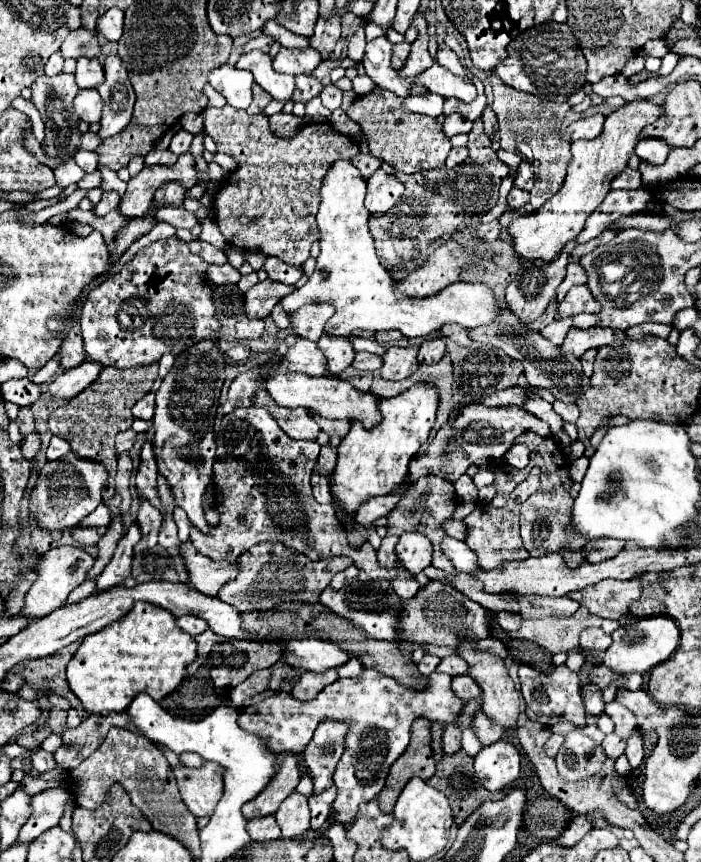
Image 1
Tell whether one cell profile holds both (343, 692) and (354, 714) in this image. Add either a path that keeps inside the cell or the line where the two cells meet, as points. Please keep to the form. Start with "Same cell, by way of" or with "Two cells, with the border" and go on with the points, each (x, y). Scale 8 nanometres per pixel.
Same cell, by way of (344, 703)

